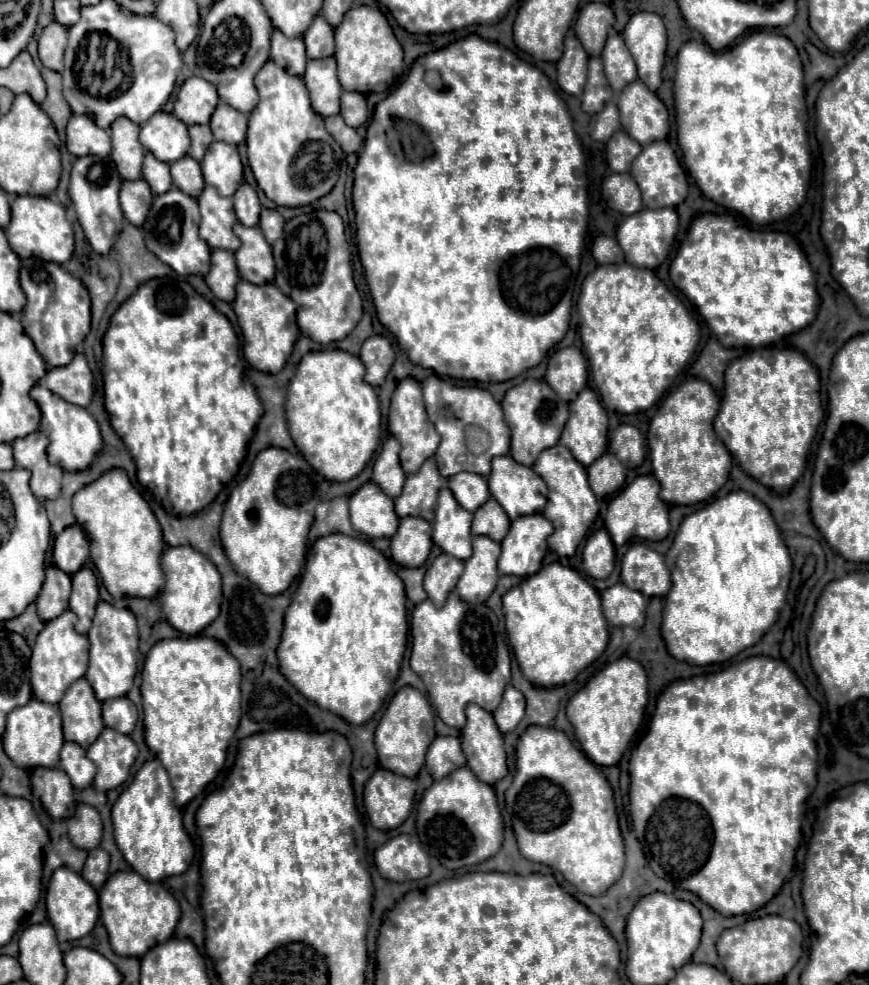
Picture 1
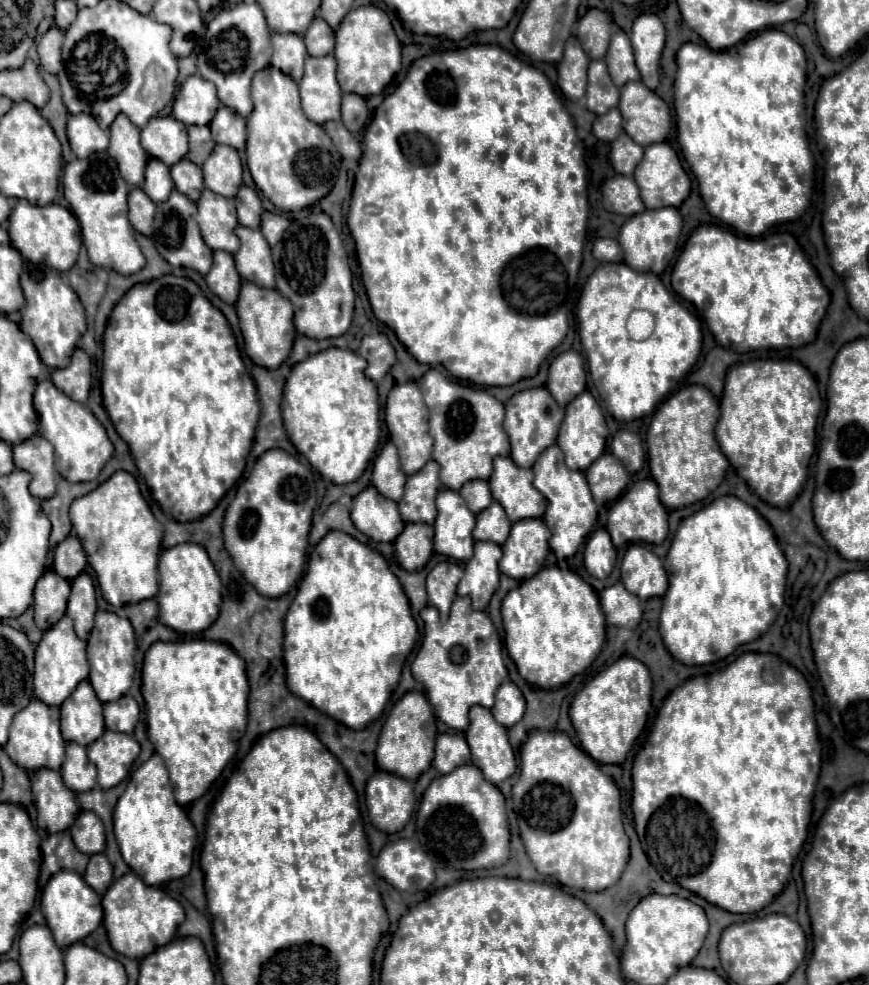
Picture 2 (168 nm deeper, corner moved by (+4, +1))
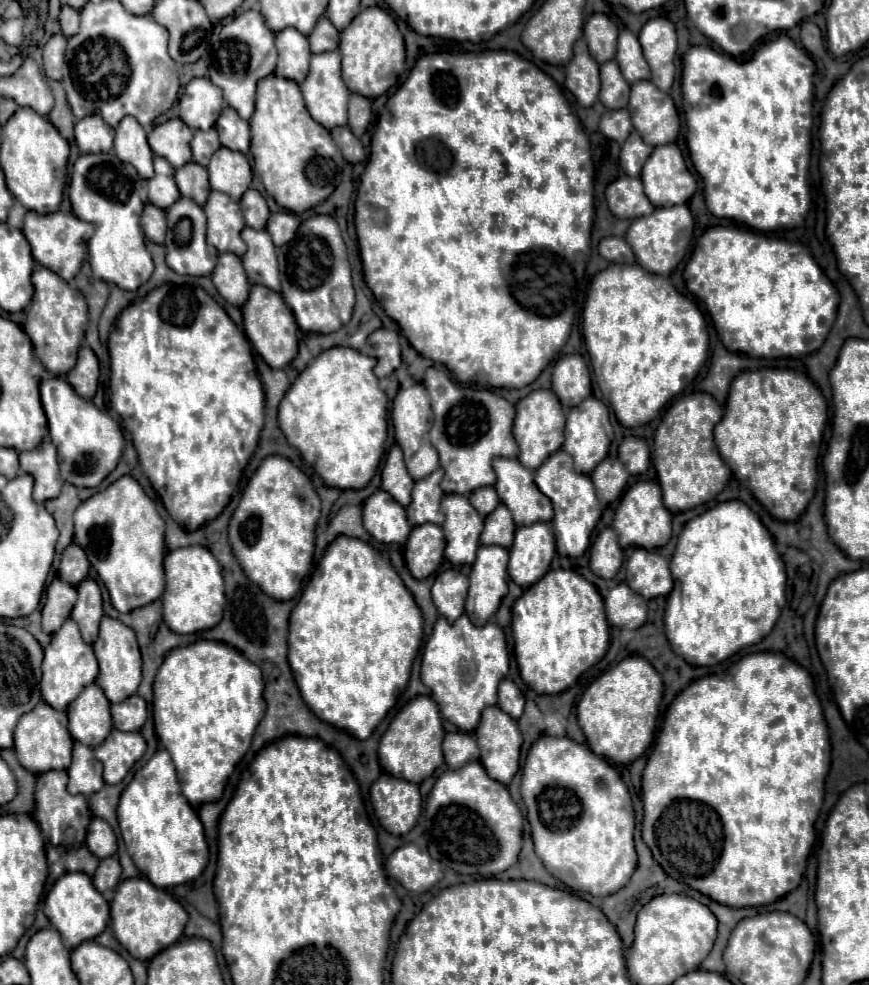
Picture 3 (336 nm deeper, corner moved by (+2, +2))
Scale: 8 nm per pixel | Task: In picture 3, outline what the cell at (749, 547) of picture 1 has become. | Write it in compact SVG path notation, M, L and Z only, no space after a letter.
M741 500L721 502L683 526L671 558L671 574L675 586L667 598L665 636L673 652L695 666L717 666L741 648L761 642L773 630L785 606L785 564L769 530Z

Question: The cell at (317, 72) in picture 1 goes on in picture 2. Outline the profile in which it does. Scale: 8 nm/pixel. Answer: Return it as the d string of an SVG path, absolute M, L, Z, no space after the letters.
M333 55L305 59L305 75L299 83L301 107L317 125L341 119L343 91L337 83L335 69L337 63Z

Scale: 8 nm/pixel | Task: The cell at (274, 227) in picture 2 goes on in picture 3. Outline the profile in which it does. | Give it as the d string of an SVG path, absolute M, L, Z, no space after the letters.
M277 212L271 214L267 220L267 232L271 234L275 246L287 244L295 236L297 226L299 226L299 218L291 212Z

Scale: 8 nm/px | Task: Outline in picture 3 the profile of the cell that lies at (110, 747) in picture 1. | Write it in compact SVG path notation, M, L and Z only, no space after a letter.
M111 730L95 748L95 758L103 762L103 780L107 784L119 784L145 754L145 748L147 744L139 732L123 734L121 730Z

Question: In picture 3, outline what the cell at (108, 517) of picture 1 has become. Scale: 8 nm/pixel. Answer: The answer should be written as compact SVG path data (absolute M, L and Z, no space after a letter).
M121 476L75 510L75 542L83 546L119 612L131 612L163 594L165 520L133 476Z

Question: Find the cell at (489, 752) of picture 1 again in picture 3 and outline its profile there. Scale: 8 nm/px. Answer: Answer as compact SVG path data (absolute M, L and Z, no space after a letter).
M487 706L475 730L475 740L487 774L497 782L509 784L519 770L519 750L523 742L517 720L505 714L499 706Z

